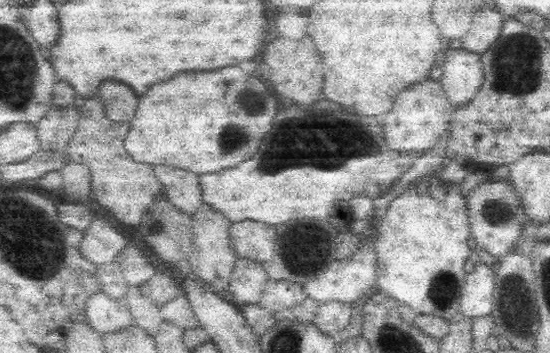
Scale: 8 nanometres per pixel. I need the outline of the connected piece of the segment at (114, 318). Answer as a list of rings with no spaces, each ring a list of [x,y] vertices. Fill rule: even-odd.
[[[101,290],[87,296],[80,319],[88,323],[98,335],[106,335],[132,325],[132,319],[124,300],[114,300]]]

